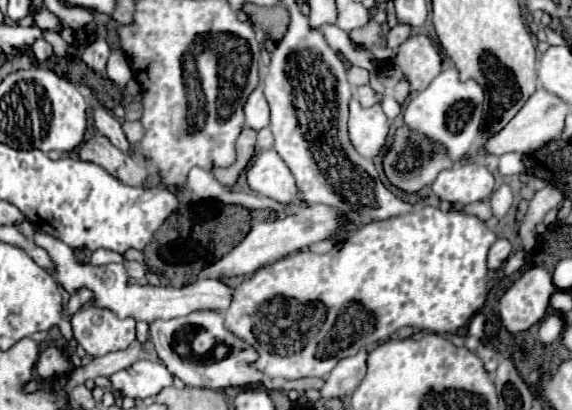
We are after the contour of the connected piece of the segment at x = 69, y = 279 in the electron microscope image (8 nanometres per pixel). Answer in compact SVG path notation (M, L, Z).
M36 232L34 234L34 242L38 246L42 246L48 254L50 260L54 264L52 268L52 276L56 278L56 282L68 292L68 294L76 294L82 288L88 288L92 292L92 302L86 304L88 306L96 306L96 308L108 308L112 310L118 318L126 318L132 316L136 320L144 320L144 322L154 322L158 318L176 318L176 316L186 316L190 312L196 310L216 310L216 312L224 312L230 306L232 300L232 290L222 282L222 280L196 280L194 284L188 284L184 288L166 288L166 286L140 286L140 284L130 284L128 282L128 274L124 270L122 264L106 264L106 266L92 266L92 264L84 264L78 262L74 258L74 250L70 250L68 244L64 244L62 240L44 234L44 232Z

